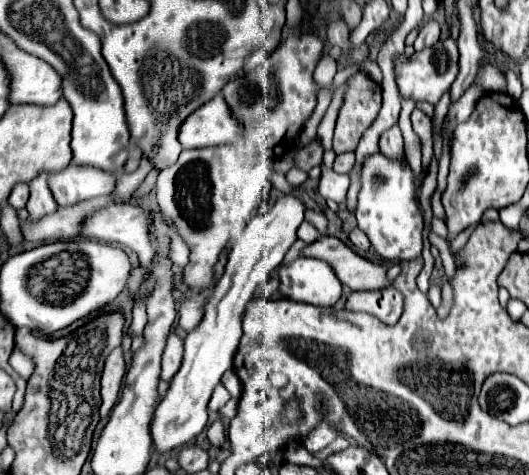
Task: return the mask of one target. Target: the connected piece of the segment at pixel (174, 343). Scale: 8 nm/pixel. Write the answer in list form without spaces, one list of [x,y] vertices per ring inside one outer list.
[[[171,332],[167,336],[165,348],[163,348],[163,360],[161,360],[161,378],[165,382],[171,382],[171,378],[177,374],[183,360],[183,338]]]

